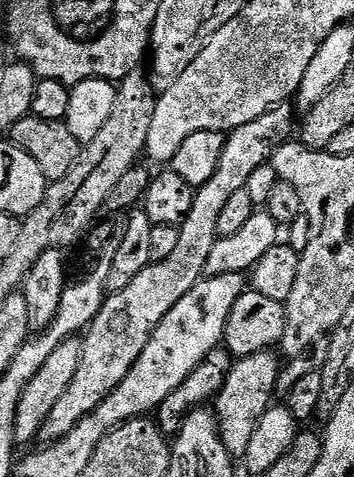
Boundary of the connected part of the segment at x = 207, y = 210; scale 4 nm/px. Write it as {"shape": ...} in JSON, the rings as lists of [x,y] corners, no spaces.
{"shape":[[[291,105],[277,106],[275,110],[258,116],[258,120],[250,120],[250,124],[242,124],[227,135],[224,143],[222,160],[214,176],[196,191],[194,208],[190,208],[190,216],[186,216],[180,231],[178,248],[170,252],[165,262],[152,262],[124,290],[109,293],[104,299],[104,306],[92,321],[86,337],[83,339],[84,357],[78,364],[78,372],[74,372],[74,380],[70,380],[70,388],[54,404],[53,411],[40,430],[40,438],[45,443],[56,442],[78,424],[87,414],[92,414],[102,400],[122,380],[126,380],[126,372],[134,368],[138,356],[146,348],[152,333],[158,324],[205,277],[206,260],[210,256],[210,248],[214,248],[218,237],[218,216],[226,209],[226,204],[234,197],[234,192],[242,192],[248,185],[251,174],[271,163],[272,155],[280,146],[285,146],[293,137],[298,118],[292,115]]]}

